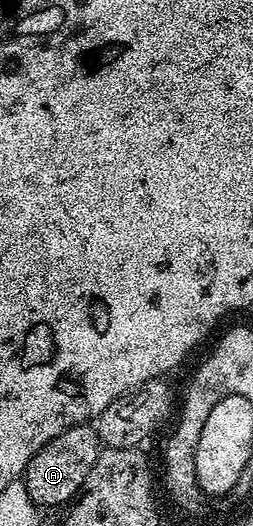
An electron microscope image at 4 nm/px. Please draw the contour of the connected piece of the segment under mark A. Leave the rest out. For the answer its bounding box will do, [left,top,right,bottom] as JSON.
[23,423,103,510]

